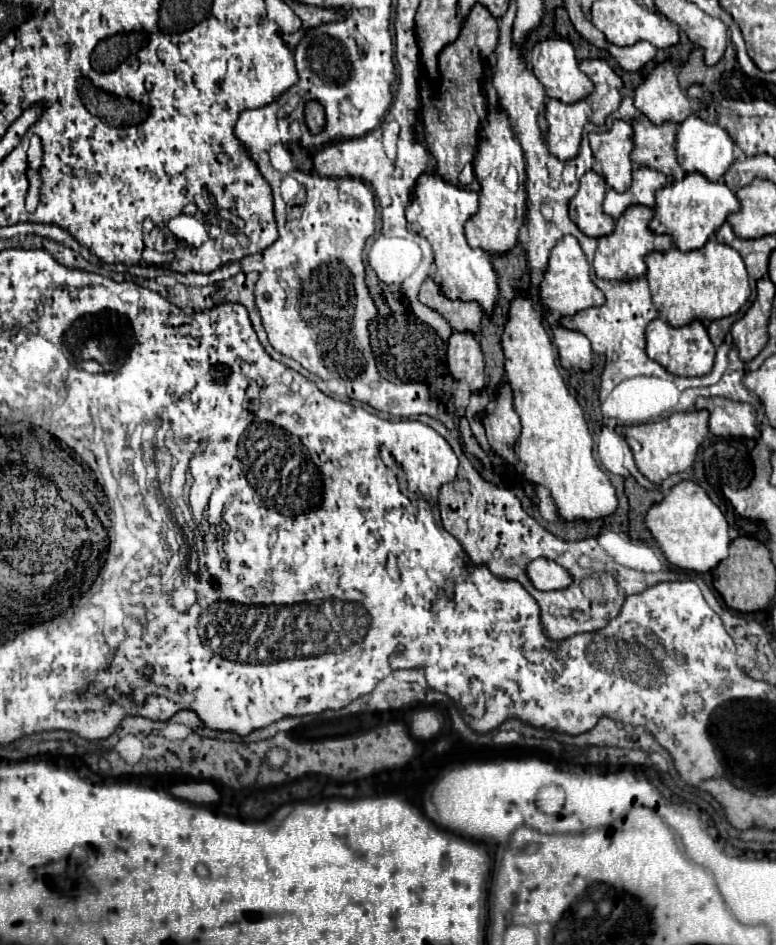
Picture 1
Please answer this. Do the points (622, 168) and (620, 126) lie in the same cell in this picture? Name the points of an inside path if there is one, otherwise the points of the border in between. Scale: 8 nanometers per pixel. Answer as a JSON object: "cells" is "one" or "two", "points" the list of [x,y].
{"cells":"one","points":[[623,166],[615,146]]}

